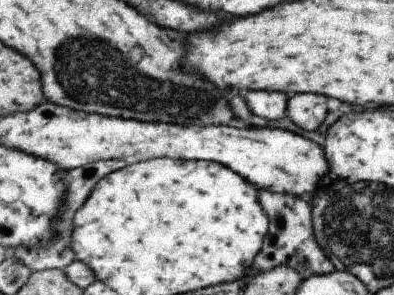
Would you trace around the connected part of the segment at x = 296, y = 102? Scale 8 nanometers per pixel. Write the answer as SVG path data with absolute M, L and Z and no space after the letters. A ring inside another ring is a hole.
M310 93L294 95L286 101L285 115L294 126L313 131L318 128L326 115L324 103L326 99L322 95L310 95Z

